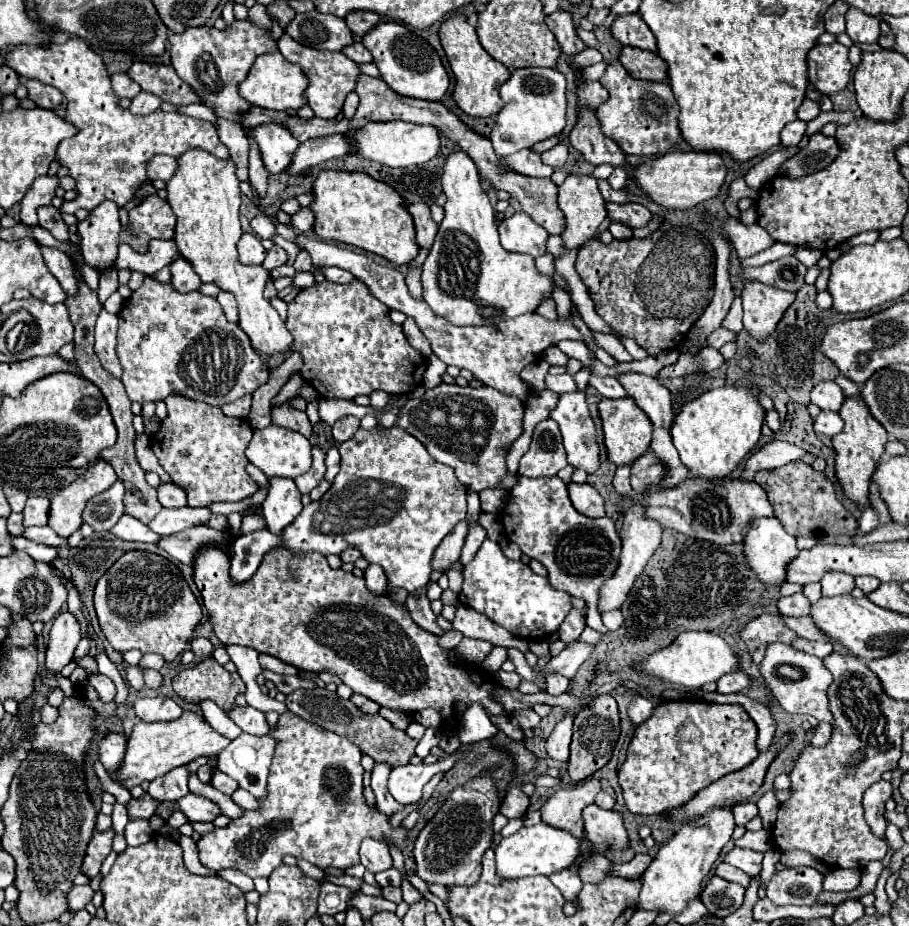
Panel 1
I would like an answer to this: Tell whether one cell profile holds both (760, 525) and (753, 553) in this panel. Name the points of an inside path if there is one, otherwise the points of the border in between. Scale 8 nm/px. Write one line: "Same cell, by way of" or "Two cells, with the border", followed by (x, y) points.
Same cell, by way of (763, 539)

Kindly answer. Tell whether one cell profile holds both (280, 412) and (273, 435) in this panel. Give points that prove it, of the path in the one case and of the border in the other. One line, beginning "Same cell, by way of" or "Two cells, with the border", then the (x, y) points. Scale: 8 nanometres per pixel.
Two cells, with the border (271, 423), (282, 428), (288, 428), (288, 430), (300, 432), (302, 436), (312, 440)

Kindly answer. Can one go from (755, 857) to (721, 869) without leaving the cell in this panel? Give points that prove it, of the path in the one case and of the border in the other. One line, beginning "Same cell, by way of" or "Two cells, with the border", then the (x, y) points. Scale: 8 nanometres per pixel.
Two cells, with the border (724, 862), (727, 862), (728, 864), (731, 864), (732, 866), (739, 868), (742, 872), (745, 872), (746, 874), (748, 874), (748, 876), (751, 877)

